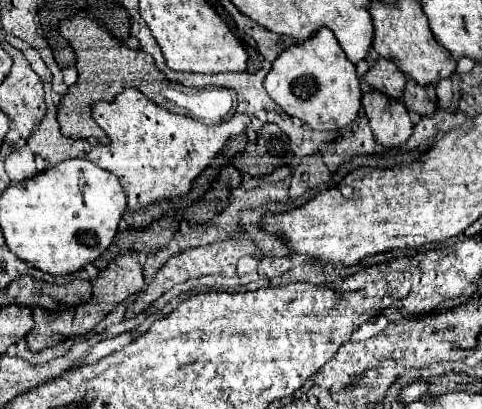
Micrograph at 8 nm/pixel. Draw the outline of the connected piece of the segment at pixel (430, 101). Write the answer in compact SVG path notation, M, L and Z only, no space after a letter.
M407 81L405 93L403 93L403 105L413 111L419 113L423 117L429 117L437 111L437 97L435 97L435 89L431 85L421 87L415 81Z

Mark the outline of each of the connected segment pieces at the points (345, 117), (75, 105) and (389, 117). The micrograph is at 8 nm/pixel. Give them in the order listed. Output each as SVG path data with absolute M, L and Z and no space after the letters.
M325 27L305 43L291 45L277 57L273 69L265 77L265 89L287 115L301 119L317 131L341 129L355 121L361 109L361 89L355 65L345 57L333 31Z
M79 13L67 21L63 21L59 25L61 35L71 43L75 55L77 55L77 71L79 71L79 79L77 83L65 93L65 99L61 99L59 105L59 125L61 131L67 137L73 139L89 139L89 137L97 137L101 143L109 143L107 135L99 129L99 125L93 121L91 117L91 107L97 101L113 101L121 91L133 87L139 89L149 101L161 105L163 109L169 109L171 113L181 113L181 107L165 97L163 89L173 89L173 91L181 91L181 93L189 93L183 85L177 83L169 83L165 79L165 75L155 67L155 61L149 53L145 51L135 51L129 49L127 45L123 45L121 41L117 41L115 37L111 37L95 19Z
M381 93L363 95L363 109L367 113L373 137L383 147L401 147L413 133L409 111L399 101L389 101Z

